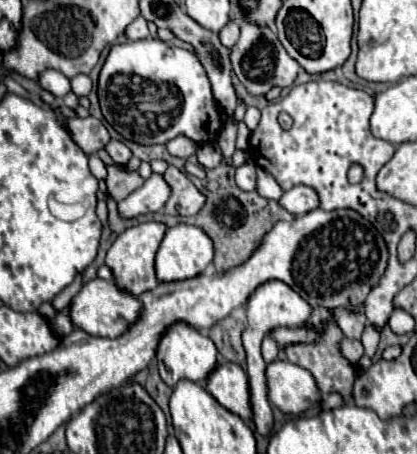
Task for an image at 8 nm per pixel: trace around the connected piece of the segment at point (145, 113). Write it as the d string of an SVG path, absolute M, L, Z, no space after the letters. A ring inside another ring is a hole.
M161 39L127 41L111 47L99 75L99 103L103 117L125 139L155 145L185 135L195 143L215 141L223 117L213 99L207 73L199 59Z

